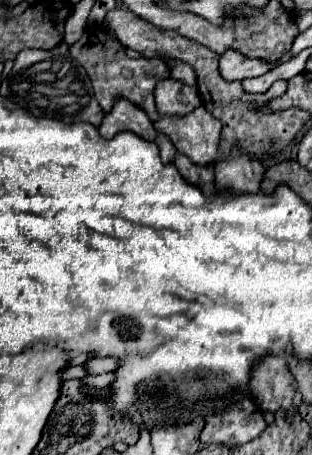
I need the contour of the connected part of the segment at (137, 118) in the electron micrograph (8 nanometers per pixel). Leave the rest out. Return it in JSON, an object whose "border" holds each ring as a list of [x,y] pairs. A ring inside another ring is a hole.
{"border":[[[118,98],[112,106],[112,110],[104,116],[98,132],[104,138],[112,138],[118,132],[134,132],[144,140],[154,140],[156,130],[152,126],[152,122],[148,120],[146,112],[138,106],[134,106],[132,102],[128,102],[126,98]]]}

